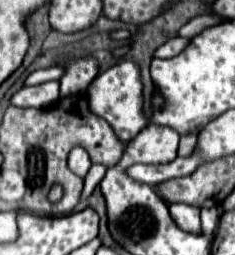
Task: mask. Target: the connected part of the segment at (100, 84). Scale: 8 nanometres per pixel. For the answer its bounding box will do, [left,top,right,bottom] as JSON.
[87,60,149,142]

